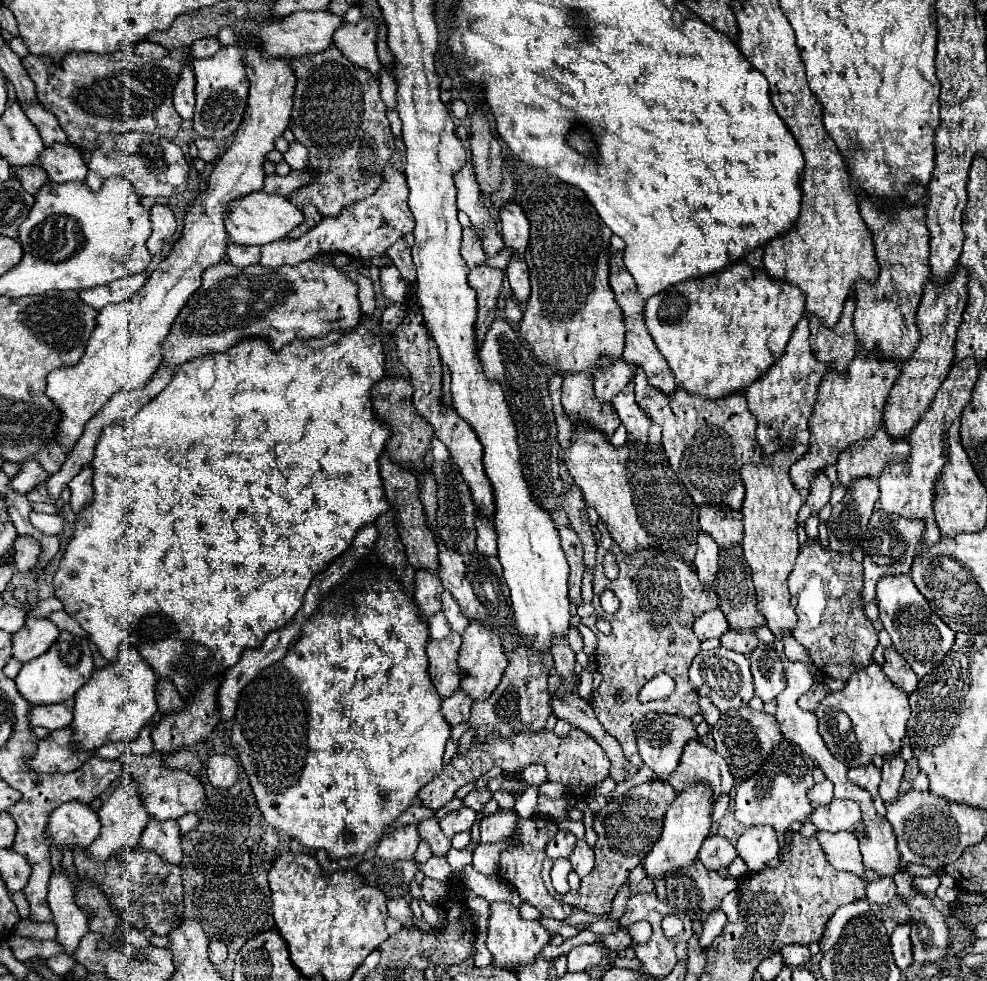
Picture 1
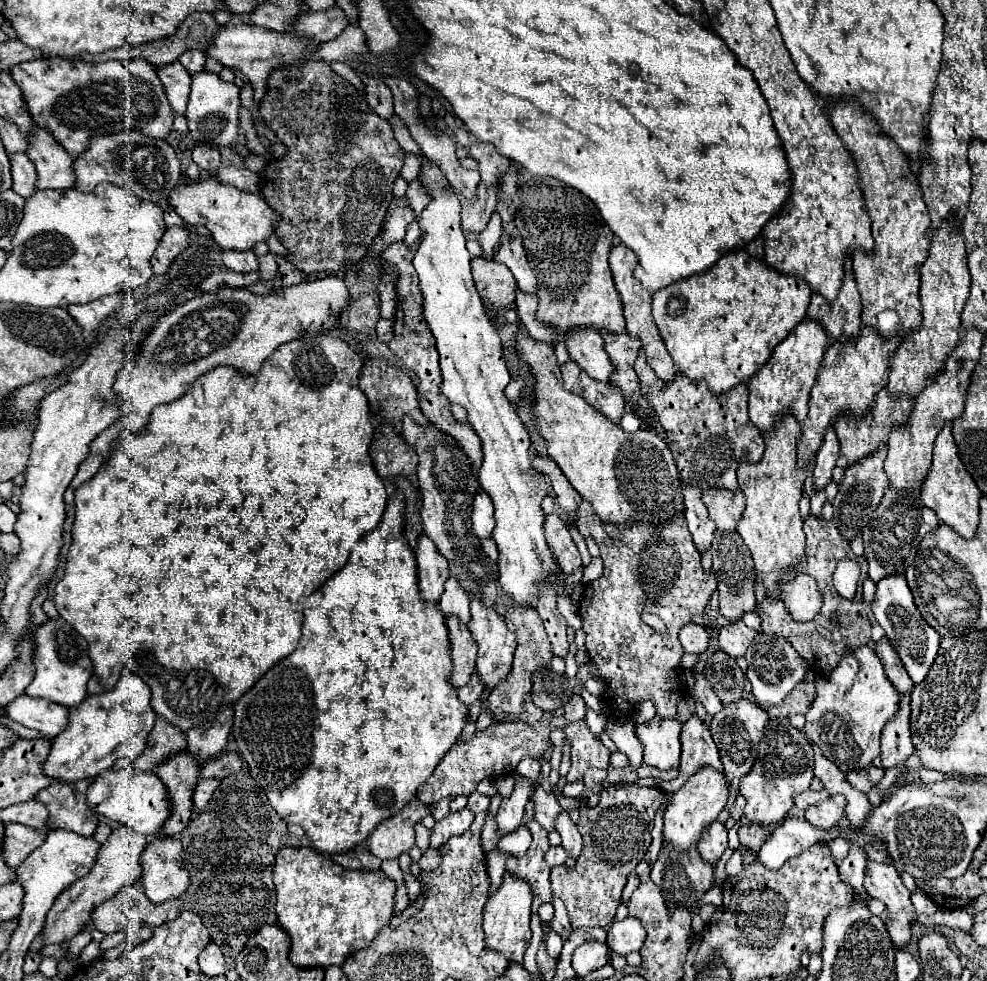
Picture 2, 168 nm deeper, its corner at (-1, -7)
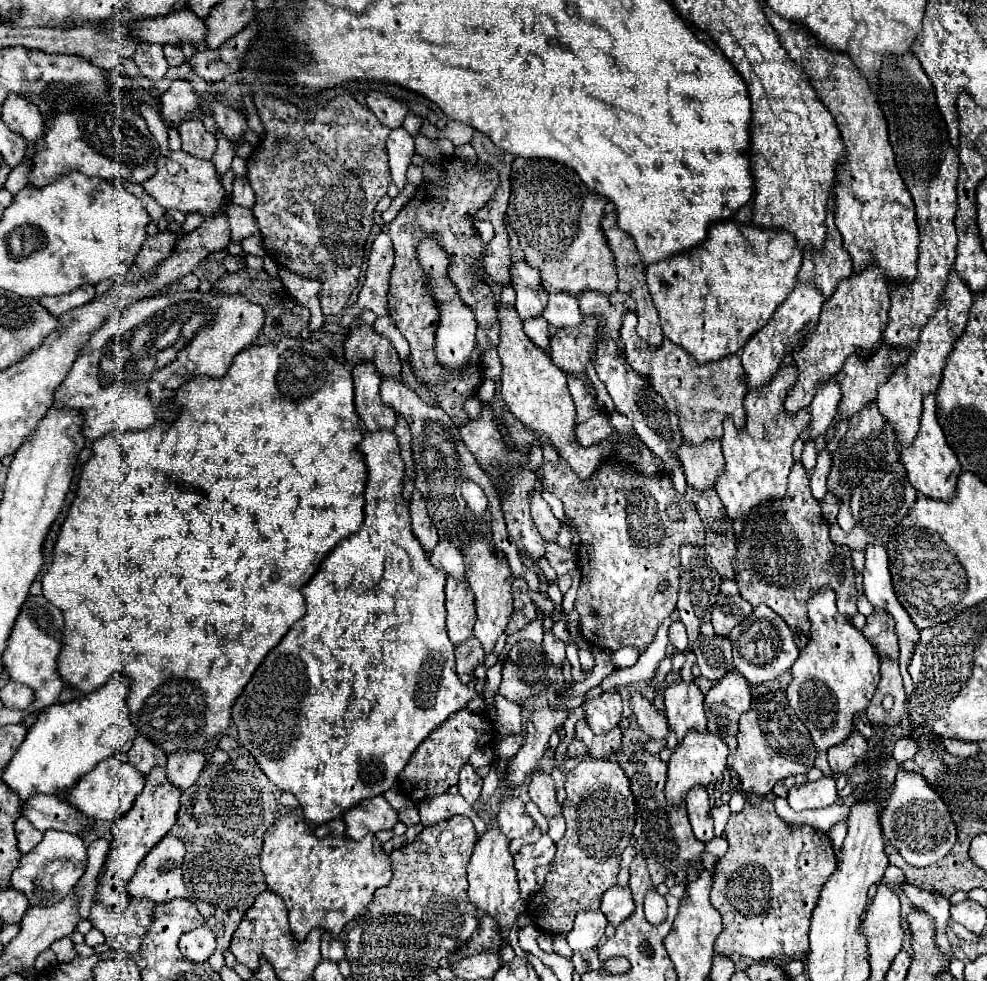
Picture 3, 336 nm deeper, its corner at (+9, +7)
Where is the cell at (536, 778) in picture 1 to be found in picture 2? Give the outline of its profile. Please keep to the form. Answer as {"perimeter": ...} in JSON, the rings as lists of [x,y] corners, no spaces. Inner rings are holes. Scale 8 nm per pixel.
{"perimeter":[[[522,758],[522,762],[516,766],[516,772],[522,776],[532,778],[534,782],[538,782],[540,778],[540,770],[542,770],[542,762],[536,758]]]}

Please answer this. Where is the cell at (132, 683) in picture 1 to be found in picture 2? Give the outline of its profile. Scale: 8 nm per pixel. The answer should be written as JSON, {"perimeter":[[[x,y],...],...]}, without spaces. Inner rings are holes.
{"perimeter":[[[124,674],[112,692],[90,696],[68,712],[68,726],[52,738],[52,748],[46,764],[42,764],[42,772],[60,782],[96,778],[102,770],[112,768],[118,758],[136,760],[146,746],[154,722],[156,714],[150,708],[150,688],[136,674]]]}

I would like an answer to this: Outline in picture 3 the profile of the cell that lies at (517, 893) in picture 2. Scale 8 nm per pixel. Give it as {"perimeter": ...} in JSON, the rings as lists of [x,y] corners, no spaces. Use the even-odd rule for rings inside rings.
{"perimeter":[[[492,820],[490,828],[478,836],[474,854],[470,858],[468,864],[468,898],[472,900],[472,904],[482,910],[488,912],[488,916],[492,916],[498,922],[498,930],[504,938],[506,945],[499,951],[503,962],[510,962],[514,958],[514,950],[508,941],[510,928],[514,926],[516,918],[526,910],[526,902],[520,898],[520,888],[516,882],[516,868],[514,868],[514,858],[508,850],[508,840],[506,836],[500,832],[498,822]]]}

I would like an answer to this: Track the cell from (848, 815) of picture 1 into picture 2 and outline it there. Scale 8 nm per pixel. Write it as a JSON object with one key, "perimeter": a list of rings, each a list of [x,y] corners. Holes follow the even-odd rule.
{"perimeter":[[[836,794],[824,802],[808,806],[804,812],[804,818],[818,828],[830,828],[840,822],[844,814],[844,806],[846,806],[846,798],[842,798],[842,794]]]}

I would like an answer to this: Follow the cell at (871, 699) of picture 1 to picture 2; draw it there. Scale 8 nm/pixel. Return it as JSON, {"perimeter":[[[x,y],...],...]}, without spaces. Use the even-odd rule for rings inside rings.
{"perimeter":[[[860,646],[844,652],[836,668],[814,674],[816,698],[806,712],[804,734],[814,740],[822,756],[834,762],[844,774],[850,770],[860,770],[872,764],[880,756],[880,732],[882,726],[898,710],[898,690],[886,678],[884,668],[868,646]]]}

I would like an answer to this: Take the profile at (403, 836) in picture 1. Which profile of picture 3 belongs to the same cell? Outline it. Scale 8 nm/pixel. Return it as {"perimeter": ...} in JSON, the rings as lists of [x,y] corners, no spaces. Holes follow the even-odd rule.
{"perimeter":[[[374,796],[354,806],[344,814],[346,834],[352,840],[362,840],[366,834],[376,834],[380,830],[392,830],[398,822],[398,812],[386,802],[384,796]]]}

